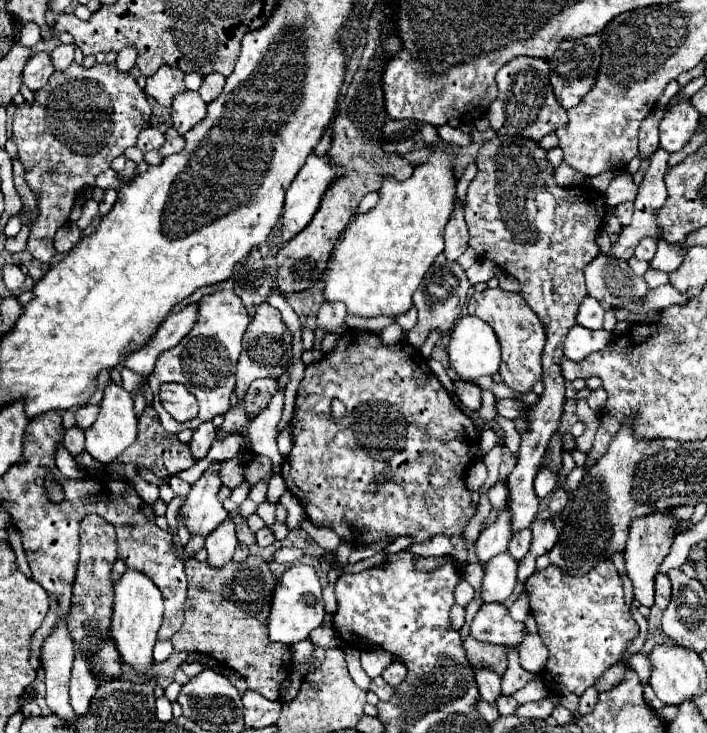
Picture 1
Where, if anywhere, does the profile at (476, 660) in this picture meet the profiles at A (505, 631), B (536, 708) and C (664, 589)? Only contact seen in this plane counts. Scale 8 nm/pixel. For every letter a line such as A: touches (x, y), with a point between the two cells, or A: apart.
A: touches (491, 643)
B: apart
C: apart

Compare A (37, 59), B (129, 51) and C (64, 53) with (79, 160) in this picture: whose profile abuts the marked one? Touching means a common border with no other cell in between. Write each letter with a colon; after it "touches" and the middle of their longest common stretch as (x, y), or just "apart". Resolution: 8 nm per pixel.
A: touches (46, 82)
B: touches (121, 68)
C: touches (66, 68)

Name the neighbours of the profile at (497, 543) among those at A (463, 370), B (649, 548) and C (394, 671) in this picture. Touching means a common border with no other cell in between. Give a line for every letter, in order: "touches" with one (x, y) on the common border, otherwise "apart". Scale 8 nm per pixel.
A: apart
B: apart
C: apart

